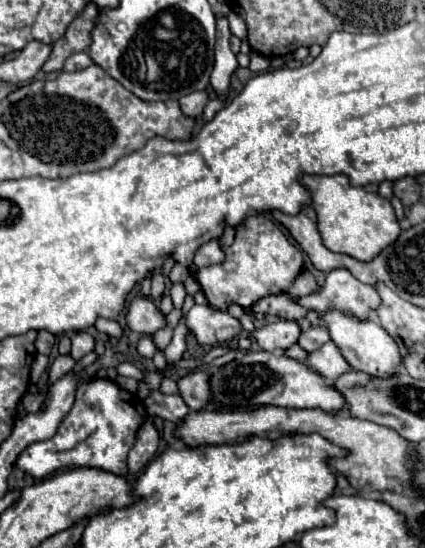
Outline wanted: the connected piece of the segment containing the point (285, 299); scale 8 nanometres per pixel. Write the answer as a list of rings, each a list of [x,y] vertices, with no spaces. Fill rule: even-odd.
[[[277,294],[277,296],[267,296],[263,300],[259,300],[257,304],[251,306],[253,314],[267,314],[267,316],[279,316],[283,314],[287,318],[287,312],[291,314],[293,320],[299,320],[305,316],[305,308],[297,306],[287,294]]]

